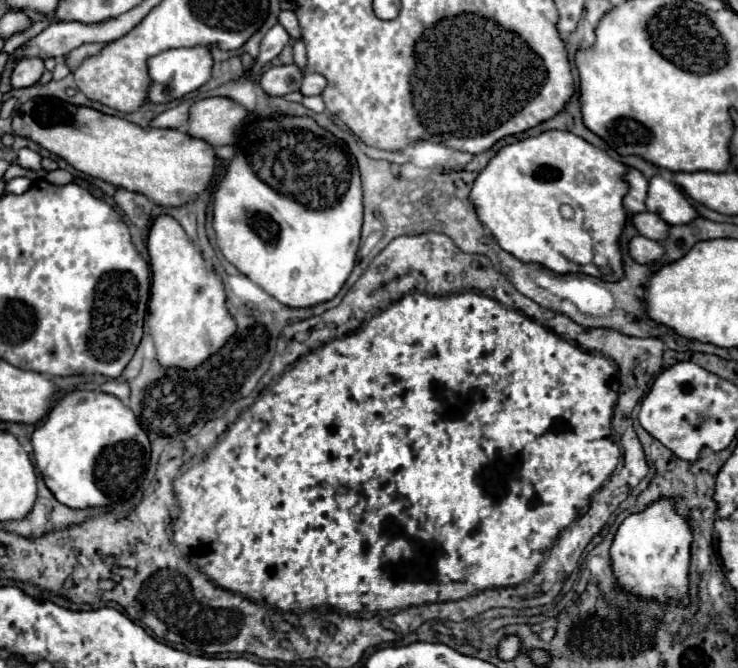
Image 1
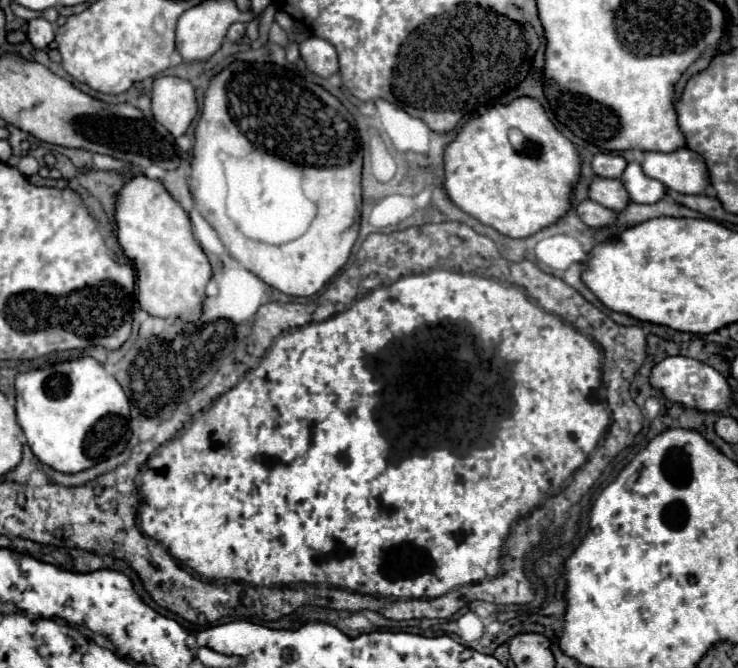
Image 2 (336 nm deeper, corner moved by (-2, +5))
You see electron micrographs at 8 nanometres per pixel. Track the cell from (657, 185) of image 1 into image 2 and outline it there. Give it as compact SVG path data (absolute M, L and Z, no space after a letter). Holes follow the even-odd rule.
M635 161L625 167L621 181L629 193L629 199L635 203L655 203L665 195L663 183L647 177L641 171L641 165Z

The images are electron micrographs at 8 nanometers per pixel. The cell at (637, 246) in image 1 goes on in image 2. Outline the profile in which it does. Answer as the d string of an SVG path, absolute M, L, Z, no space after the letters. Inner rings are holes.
M591 199L581 201L581 203L575 207L575 211L577 211L579 219L581 219L585 225L589 225L589 227L601 229L601 227L607 227L607 225L613 225L613 223L615 223L615 213L613 213L611 209L607 209L607 207L591 201Z

